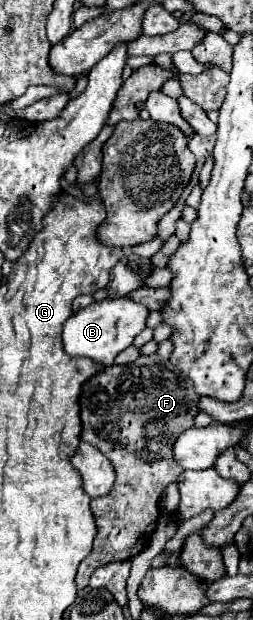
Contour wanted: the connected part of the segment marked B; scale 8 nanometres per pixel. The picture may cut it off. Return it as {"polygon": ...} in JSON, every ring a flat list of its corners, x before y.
{"polygon":[[105,298,103,302,93,302,91,306,75,312,63,326,63,344,69,356,87,356,103,366,111,366,115,356,129,348,135,336,147,326,149,308,137,304,129,298]]}

